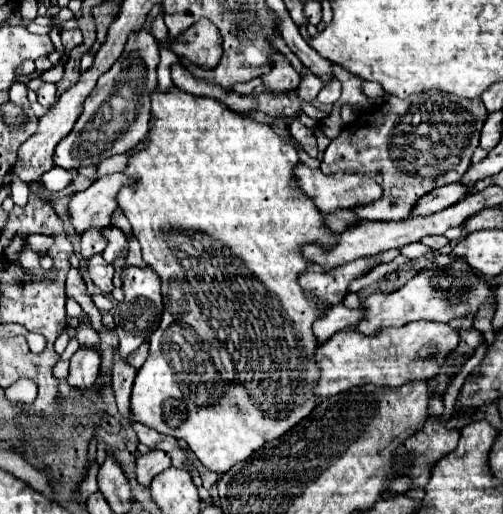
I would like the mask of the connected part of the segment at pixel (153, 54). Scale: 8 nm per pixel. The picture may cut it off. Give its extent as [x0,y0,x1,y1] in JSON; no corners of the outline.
[54,23,160,169]

